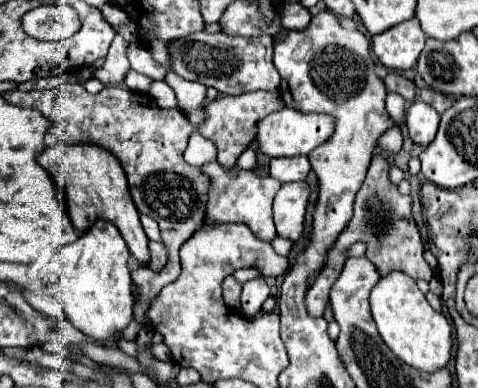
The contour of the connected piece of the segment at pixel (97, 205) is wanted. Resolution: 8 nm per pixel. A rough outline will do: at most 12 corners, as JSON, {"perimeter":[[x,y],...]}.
{"perimeter":[[92,144],[46,148],[38,162],[64,186],[68,216],[120,230],[150,262],[140,212],[116,156]]}

